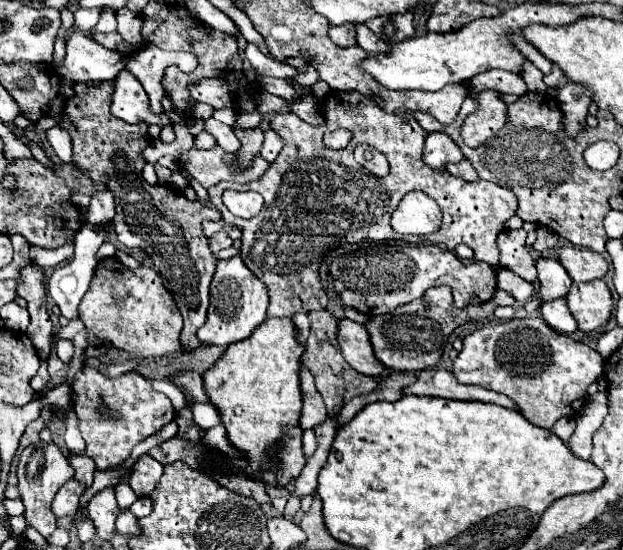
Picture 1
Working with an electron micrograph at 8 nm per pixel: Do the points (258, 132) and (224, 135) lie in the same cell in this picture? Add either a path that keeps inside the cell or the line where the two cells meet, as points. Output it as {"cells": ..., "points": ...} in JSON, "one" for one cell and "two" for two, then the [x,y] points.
{"cells":"two","points":[[234,129],[235,134],[241,141],[241,149],[235,154]]}

